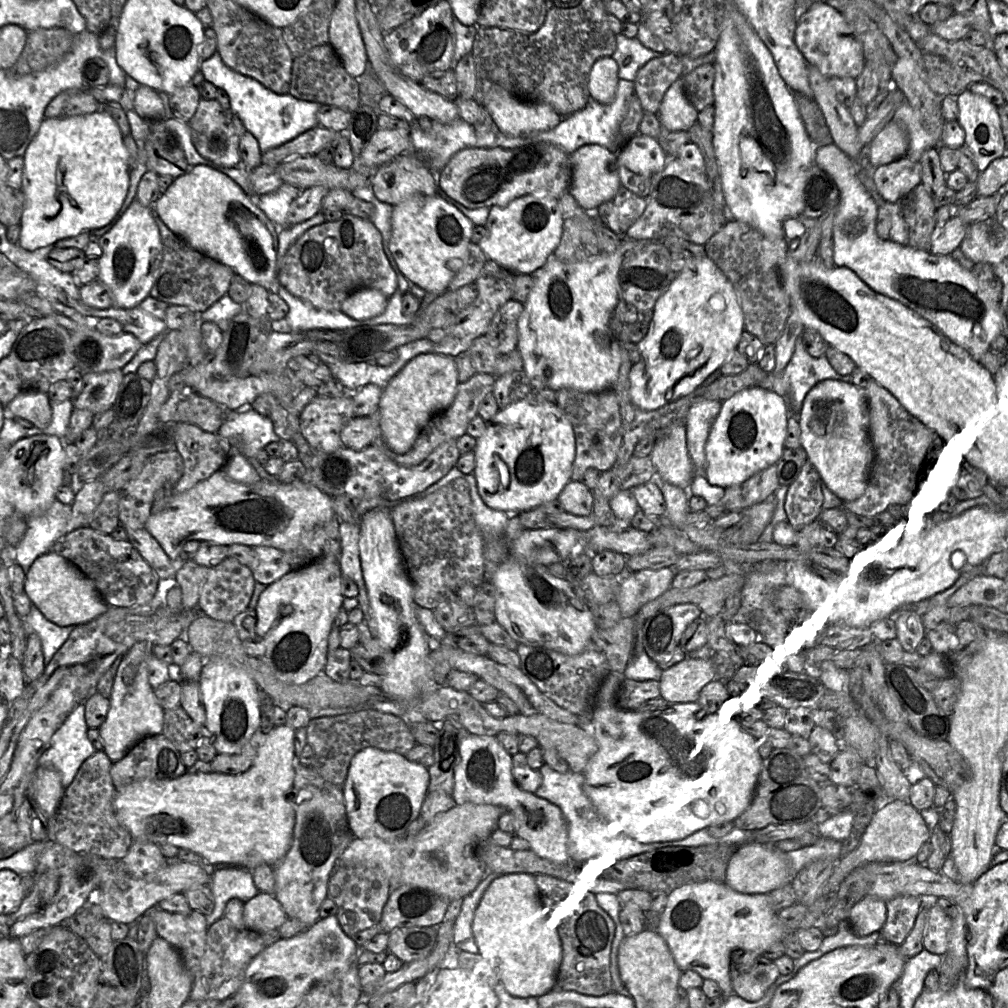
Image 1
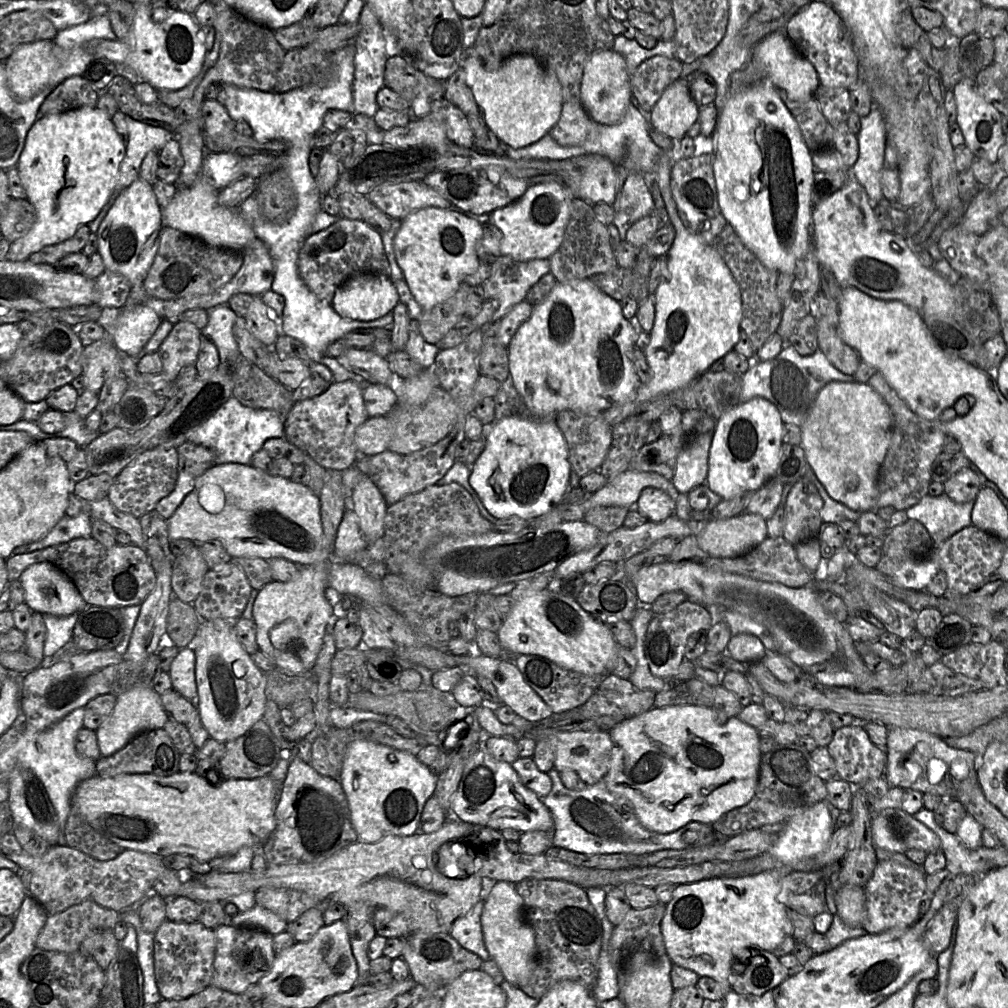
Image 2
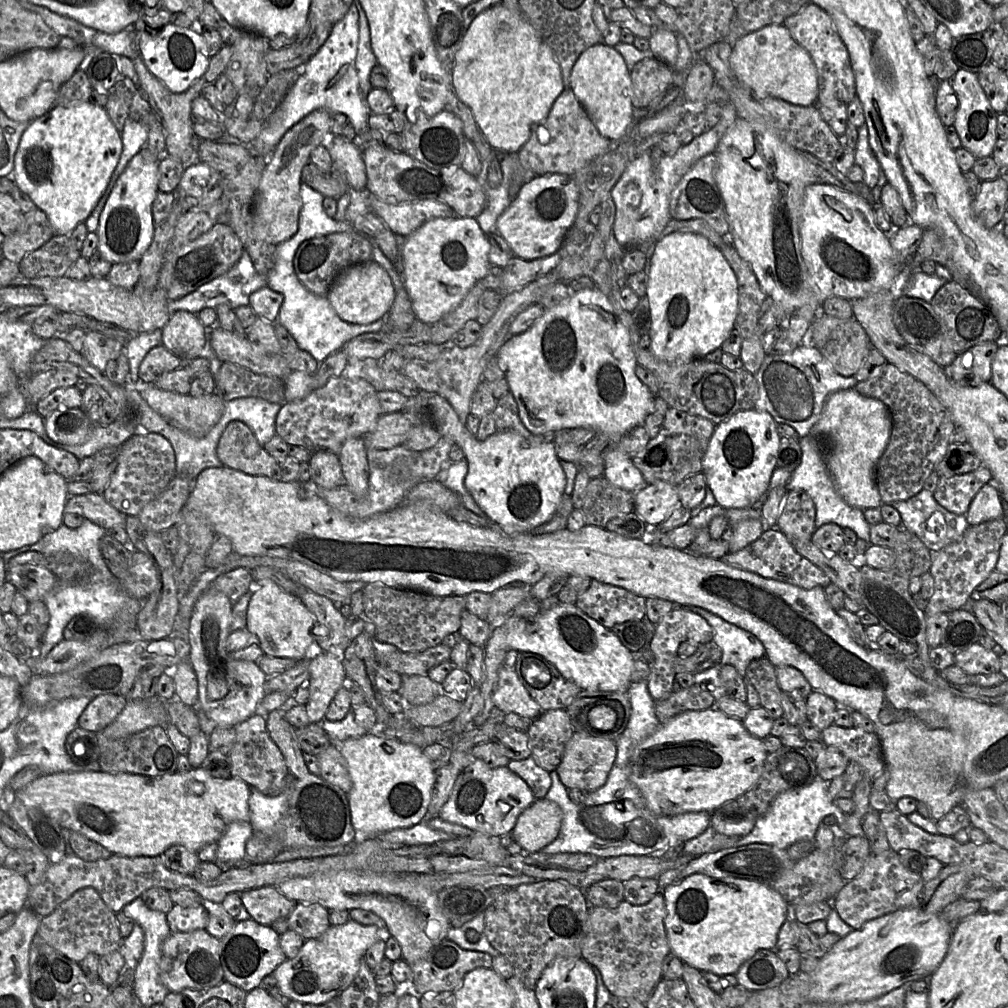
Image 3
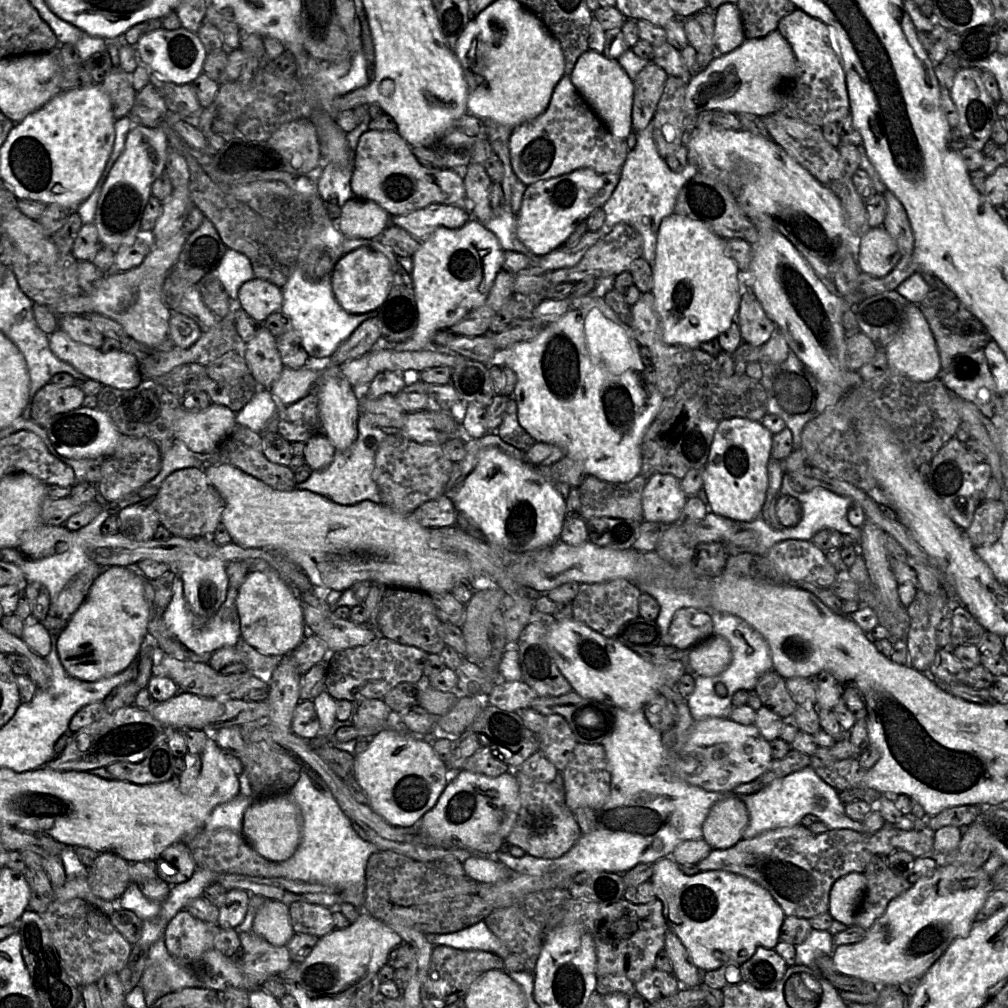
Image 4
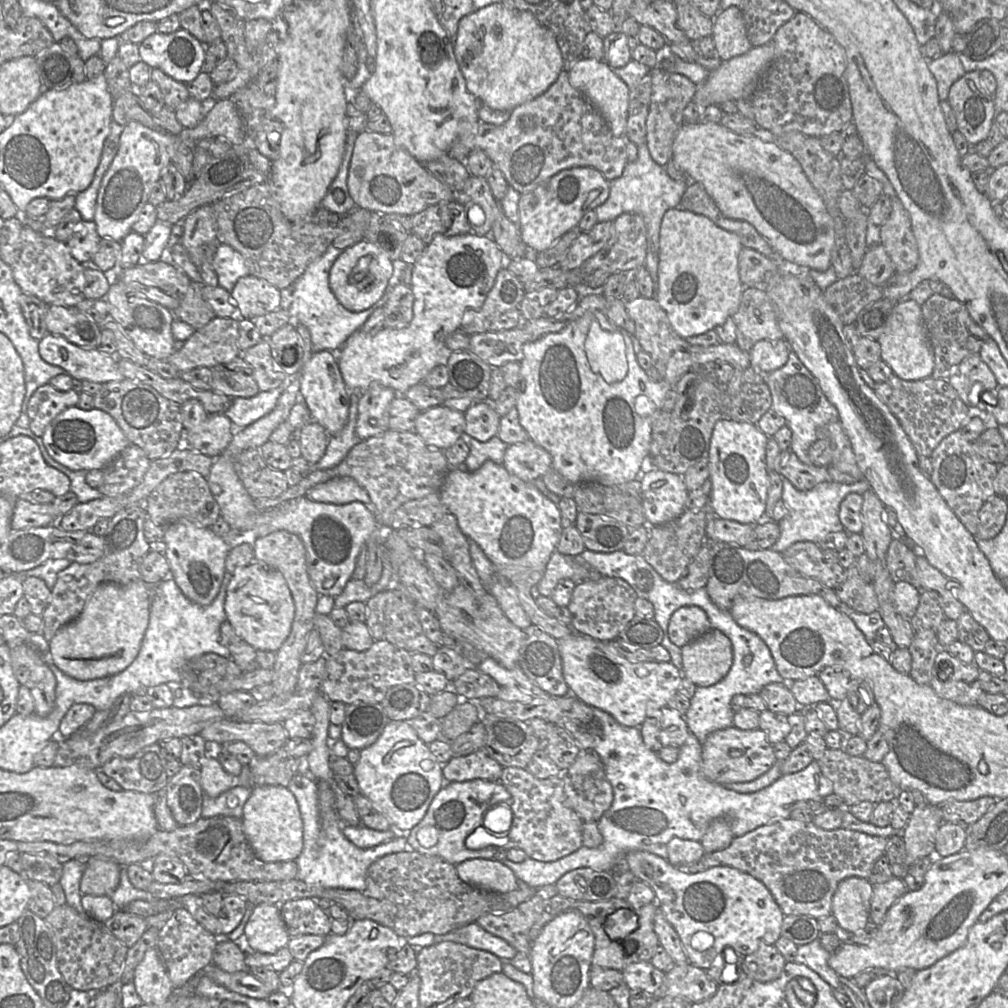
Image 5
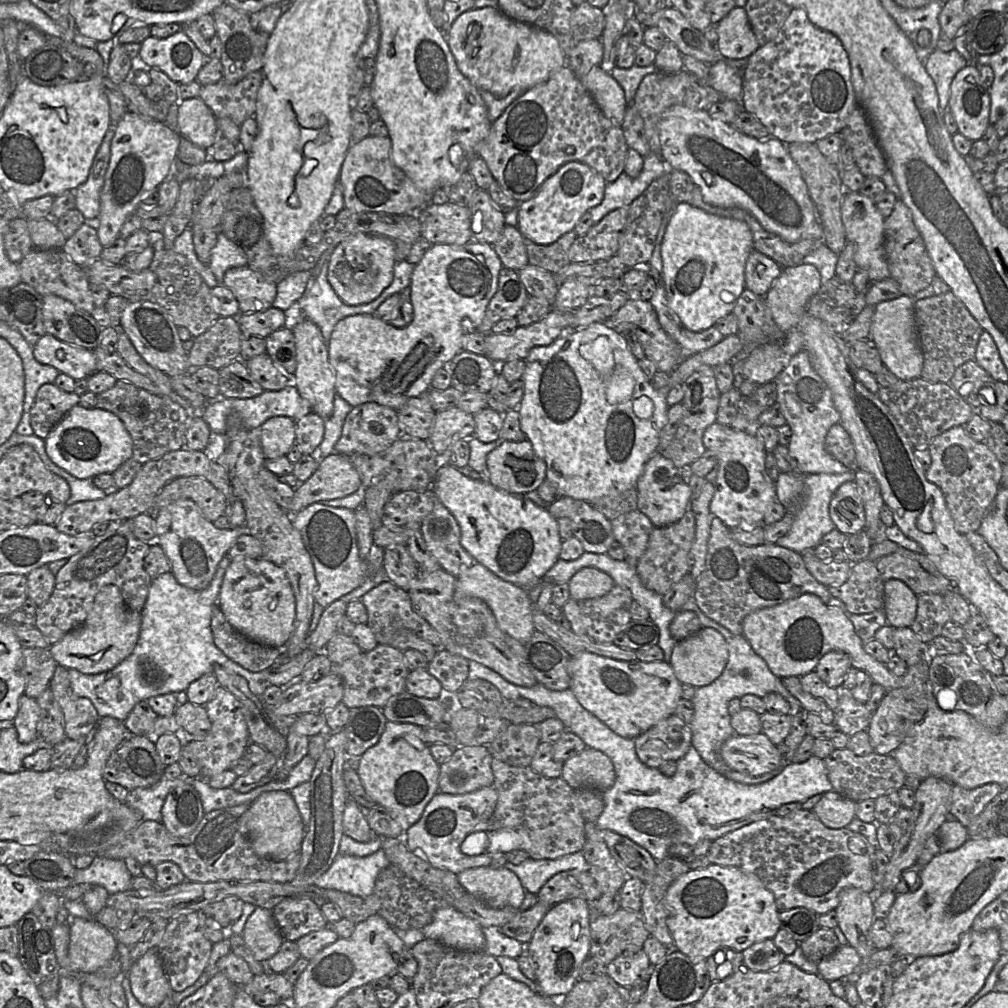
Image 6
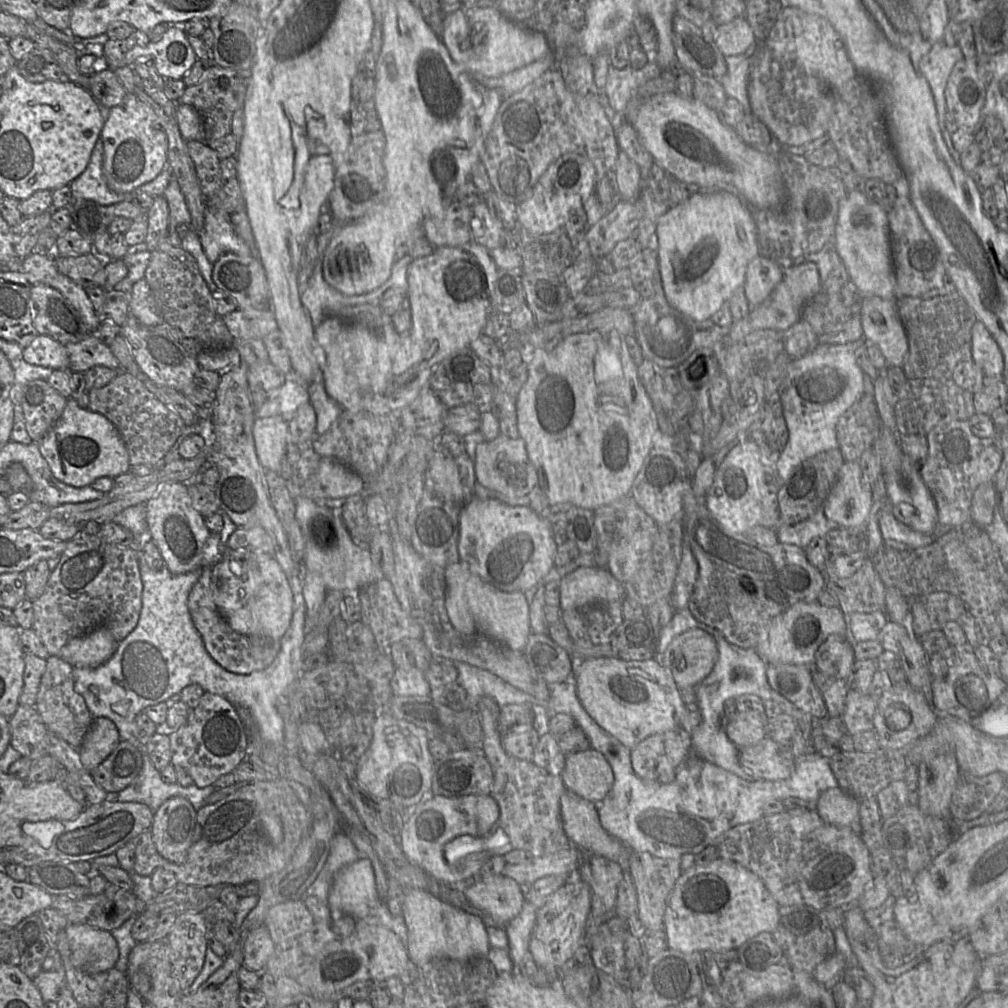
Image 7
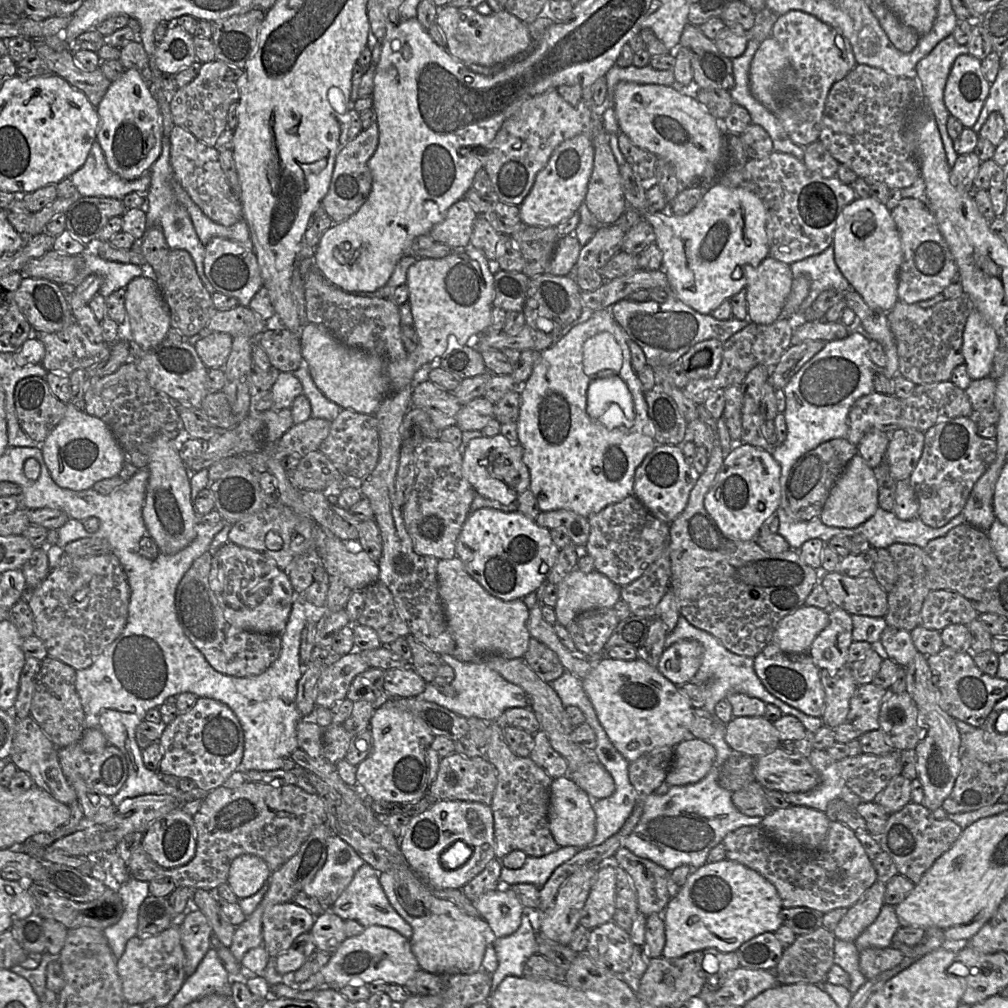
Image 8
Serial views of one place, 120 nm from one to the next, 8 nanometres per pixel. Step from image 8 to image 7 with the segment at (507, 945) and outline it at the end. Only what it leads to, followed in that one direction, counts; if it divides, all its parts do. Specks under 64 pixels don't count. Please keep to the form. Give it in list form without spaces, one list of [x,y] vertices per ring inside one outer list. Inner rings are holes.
[[[524,901],[520,913],[505,926],[509,942],[507,951],[513,962],[513,971],[520,971],[521,961],[529,951],[536,917],[537,909],[528,901]]]

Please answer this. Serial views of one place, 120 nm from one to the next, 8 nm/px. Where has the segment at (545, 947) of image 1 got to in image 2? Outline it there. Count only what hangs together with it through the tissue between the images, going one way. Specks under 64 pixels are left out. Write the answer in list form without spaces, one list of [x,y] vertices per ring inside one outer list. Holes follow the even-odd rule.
[[[494,882],[484,901],[481,926],[489,956],[497,963],[504,978],[517,987],[526,984],[536,966],[537,949],[535,932],[526,920],[524,901],[518,894],[515,883]]]

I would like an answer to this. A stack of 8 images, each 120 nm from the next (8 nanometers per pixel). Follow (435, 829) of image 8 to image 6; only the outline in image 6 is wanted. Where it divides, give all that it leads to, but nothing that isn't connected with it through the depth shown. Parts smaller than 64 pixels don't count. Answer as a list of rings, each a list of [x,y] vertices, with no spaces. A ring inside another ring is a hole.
[[[493,786],[483,787],[465,794],[447,794],[438,791],[426,805],[420,819],[404,832],[403,840],[410,851],[422,855],[433,867],[459,874],[468,869],[489,866],[488,853],[467,855],[461,851],[461,844],[471,833],[488,832],[488,820],[493,815],[498,801]]]

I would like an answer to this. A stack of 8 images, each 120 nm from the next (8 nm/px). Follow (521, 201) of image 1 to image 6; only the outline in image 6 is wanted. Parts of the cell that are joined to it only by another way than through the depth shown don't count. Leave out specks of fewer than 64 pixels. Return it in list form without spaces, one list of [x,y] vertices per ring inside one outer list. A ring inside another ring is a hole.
[[[571,161],[563,164],[547,178],[535,194],[518,205],[518,229],[535,244],[549,245],[572,231],[581,216],[599,205],[604,197],[606,181],[588,165]]]

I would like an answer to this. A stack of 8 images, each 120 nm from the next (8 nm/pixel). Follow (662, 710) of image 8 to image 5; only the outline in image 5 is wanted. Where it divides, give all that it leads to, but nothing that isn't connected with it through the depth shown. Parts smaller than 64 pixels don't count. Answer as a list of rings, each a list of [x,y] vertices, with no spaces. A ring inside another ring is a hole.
[[[576,632],[557,641],[562,658],[563,674],[570,693],[586,704],[609,713],[624,726],[640,727],[651,711],[667,706],[678,692],[682,673],[670,661],[632,663],[621,656],[610,643]]]

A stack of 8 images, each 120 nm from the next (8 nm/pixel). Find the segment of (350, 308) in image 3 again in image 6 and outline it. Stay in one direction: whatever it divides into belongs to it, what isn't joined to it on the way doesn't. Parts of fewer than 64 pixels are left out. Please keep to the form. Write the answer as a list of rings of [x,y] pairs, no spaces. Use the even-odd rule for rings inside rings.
[[[358,233],[334,247],[330,256],[327,279],[337,296],[348,305],[362,305],[375,300],[393,281],[395,265],[392,240]]]

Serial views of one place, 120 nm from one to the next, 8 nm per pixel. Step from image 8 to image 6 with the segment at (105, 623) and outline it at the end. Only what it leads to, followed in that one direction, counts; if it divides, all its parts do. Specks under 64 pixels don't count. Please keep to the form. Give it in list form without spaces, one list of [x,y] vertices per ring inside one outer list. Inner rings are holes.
[[[109,521],[105,533],[94,536],[92,544],[70,557],[55,575],[50,598],[38,608],[36,628],[51,645],[57,643],[65,634],[84,623],[96,594],[106,585],[119,588],[128,609],[142,612],[152,581],[144,568],[144,558],[148,549],[149,545],[133,534],[131,522]]]

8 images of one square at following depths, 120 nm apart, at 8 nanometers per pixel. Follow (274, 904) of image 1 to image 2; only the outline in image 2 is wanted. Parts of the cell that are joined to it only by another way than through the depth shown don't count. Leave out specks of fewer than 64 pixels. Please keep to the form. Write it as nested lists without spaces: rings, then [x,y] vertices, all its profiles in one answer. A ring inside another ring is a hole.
[[[257,904],[247,911],[238,911],[231,923],[237,927],[260,929],[272,936],[285,931],[287,926],[287,922],[277,914]]]

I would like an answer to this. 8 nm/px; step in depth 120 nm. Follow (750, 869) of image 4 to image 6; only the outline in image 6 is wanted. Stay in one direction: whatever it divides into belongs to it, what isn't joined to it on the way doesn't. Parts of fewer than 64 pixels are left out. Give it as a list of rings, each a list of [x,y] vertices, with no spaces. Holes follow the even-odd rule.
[[[800,809],[785,817],[772,815],[719,837],[712,842],[706,856],[711,864],[736,867],[756,875],[773,893],[779,911],[804,907],[822,915],[835,910],[839,904],[840,893],[846,888],[853,887],[876,894],[871,874],[872,855],[876,848],[865,836],[847,827],[828,828],[813,811]]]

